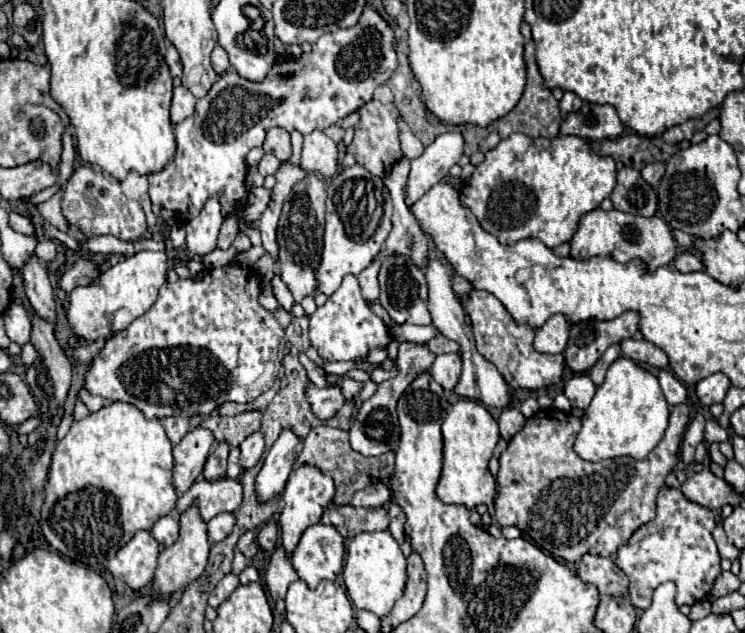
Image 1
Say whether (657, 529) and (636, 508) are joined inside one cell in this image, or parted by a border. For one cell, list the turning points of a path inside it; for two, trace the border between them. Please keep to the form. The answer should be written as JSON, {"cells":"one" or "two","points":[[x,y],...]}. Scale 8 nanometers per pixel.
{"cells":"two","points":[[614,557],[617,555],[618,548],[626,544],[640,526],[651,522],[656,517],[657,495],[665,485]]}

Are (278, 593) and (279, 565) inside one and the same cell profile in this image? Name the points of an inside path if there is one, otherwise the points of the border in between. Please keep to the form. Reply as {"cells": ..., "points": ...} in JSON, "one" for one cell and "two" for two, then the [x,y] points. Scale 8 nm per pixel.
{"cells":"one","points":[[284,579]]}

